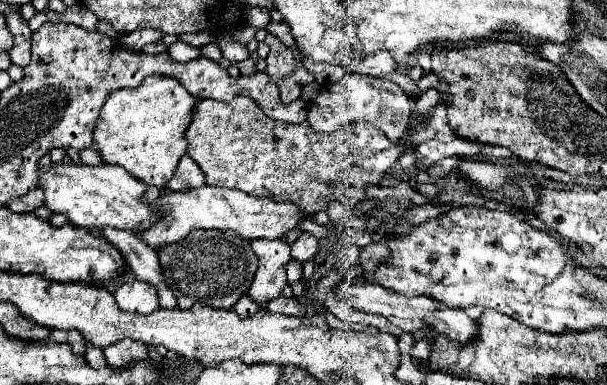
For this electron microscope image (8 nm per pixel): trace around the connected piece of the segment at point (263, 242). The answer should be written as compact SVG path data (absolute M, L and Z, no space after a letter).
M255 239L255 241L251 241L251 249L259 259L259 267L257 267L253 283L249 287L249 297L265 307L265 301L279 297L283 287L287 285L285 267L289 261L289 245L283 239Z

